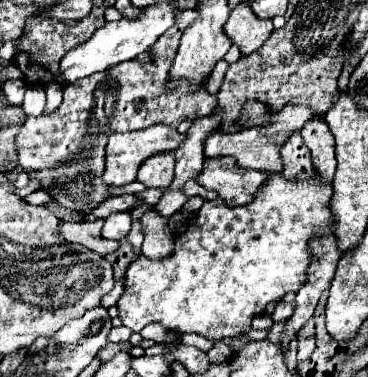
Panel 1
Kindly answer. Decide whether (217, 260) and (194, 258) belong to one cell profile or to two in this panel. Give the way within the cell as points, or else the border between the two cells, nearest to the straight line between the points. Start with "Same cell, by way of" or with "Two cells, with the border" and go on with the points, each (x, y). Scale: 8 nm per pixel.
Same cell, by way of (209, 263)

